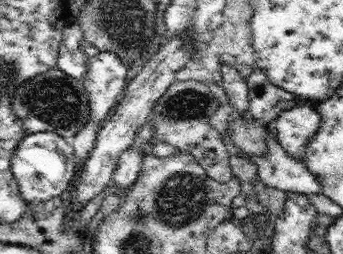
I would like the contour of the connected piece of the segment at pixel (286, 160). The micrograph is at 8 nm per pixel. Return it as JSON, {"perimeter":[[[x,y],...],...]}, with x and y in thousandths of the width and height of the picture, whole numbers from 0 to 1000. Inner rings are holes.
{"perimeter":[[[799,476],[770,496],[781,516],[776,535],[781,598],[741,614],[749,642],[749,709],[773,732],[793,732],[831,756],[872,756],[886,768],[933,760],[933,720],[921,693],[892,650],[828,598],[828,583],[805,543]]]}

